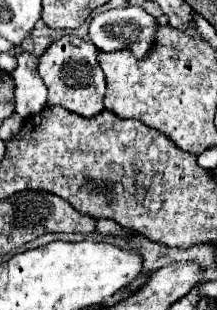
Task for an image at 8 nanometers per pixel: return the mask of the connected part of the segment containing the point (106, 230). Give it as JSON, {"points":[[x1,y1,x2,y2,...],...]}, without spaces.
{"points":[[98,220,96,230,98,230,98,232,102,232,102,234,122,234,122,236,124,236,124,232,122,232,120,224,116,224,114,220]]}

